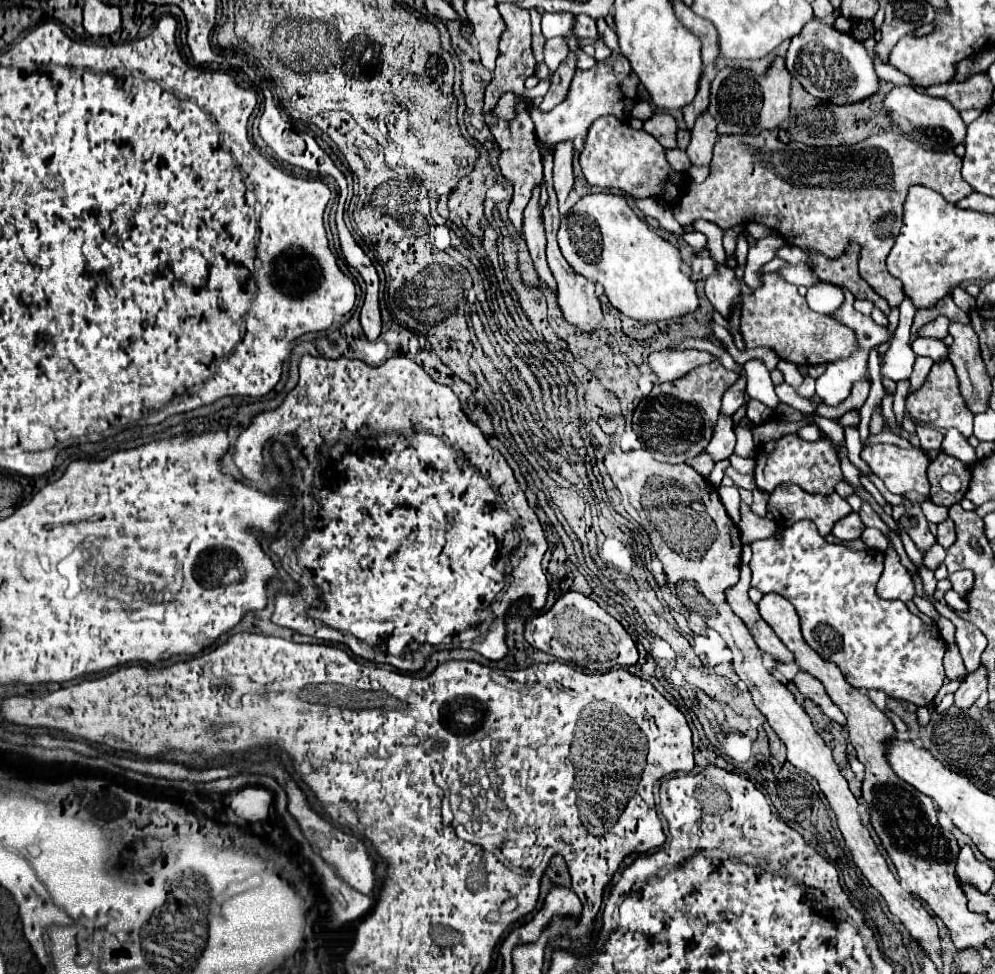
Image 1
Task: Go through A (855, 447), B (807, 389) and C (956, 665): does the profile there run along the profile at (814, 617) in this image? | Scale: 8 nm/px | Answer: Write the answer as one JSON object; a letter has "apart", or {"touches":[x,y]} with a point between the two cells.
{"A":"apart","B":"apart","C":{"touches":[942,662]}}

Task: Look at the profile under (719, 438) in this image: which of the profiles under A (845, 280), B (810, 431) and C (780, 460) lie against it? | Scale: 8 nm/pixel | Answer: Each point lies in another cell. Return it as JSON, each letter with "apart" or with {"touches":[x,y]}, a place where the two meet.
{"A":"apart","B":"apart","C":"apart"}

